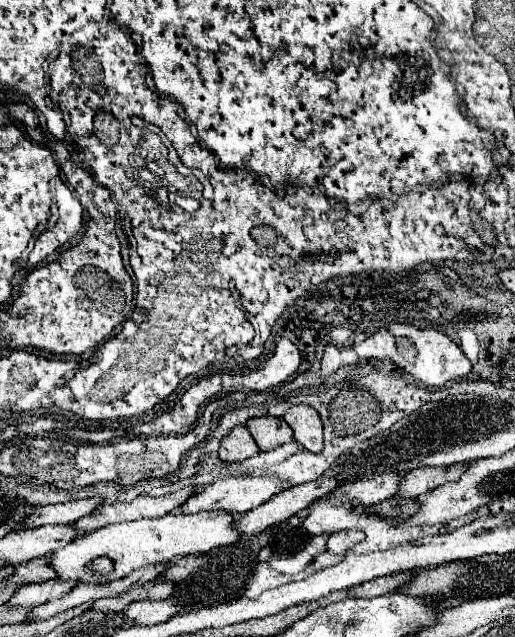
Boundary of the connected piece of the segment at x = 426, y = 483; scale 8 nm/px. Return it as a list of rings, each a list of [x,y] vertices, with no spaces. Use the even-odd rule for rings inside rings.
[[[464,462],[464,464],[446,466],[446,468],[416,468],[404,476],[396,496],[398,498],[418,498],[418,496],[434,490],[436,486],[458,480],[464,474],[466,466],[470,466],[470,464]]]

